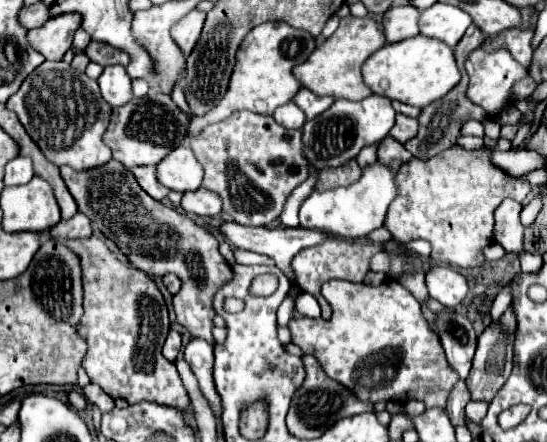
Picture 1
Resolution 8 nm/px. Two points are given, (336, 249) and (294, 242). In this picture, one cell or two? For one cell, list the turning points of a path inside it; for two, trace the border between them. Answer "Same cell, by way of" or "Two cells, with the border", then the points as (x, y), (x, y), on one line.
Two cells, with the border (301, 292), (301, 288), (297, 283), (297, 276), (291, 265), (294, 256), (297, 256), (298, 252), (301, 252), (304, 248), (321, 244), (330, 236)

